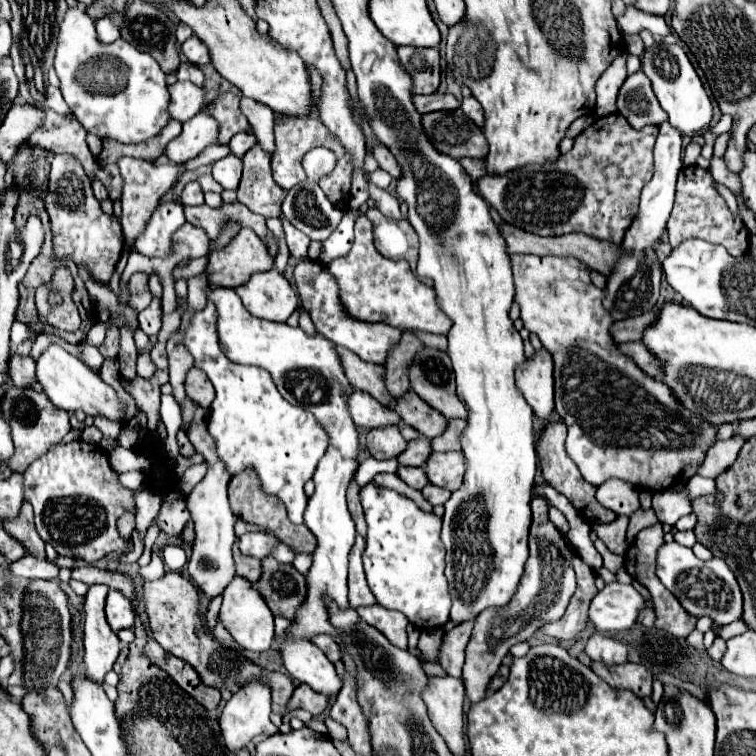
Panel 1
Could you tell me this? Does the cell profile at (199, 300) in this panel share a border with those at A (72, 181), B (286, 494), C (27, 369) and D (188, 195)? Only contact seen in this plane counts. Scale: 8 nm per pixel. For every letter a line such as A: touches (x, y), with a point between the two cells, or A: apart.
A: apart
B: touches (201, 309)
C: apart
D: apart

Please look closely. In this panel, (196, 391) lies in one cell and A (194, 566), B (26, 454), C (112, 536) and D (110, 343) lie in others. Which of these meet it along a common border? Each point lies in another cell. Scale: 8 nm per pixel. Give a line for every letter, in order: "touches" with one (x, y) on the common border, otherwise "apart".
A: touches (201, 406)
B: apart
C: apart
D: apart

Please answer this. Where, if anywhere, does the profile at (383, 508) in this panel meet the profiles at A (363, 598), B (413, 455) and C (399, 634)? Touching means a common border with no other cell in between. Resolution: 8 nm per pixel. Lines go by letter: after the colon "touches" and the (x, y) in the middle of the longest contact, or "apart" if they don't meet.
A: touches (365, 575)
B: apart
C: touches (394, 610)

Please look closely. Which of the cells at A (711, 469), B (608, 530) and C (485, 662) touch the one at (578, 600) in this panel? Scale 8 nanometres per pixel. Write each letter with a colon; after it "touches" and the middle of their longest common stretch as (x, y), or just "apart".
A: apart
B: apart
C: touches (571, 596)

